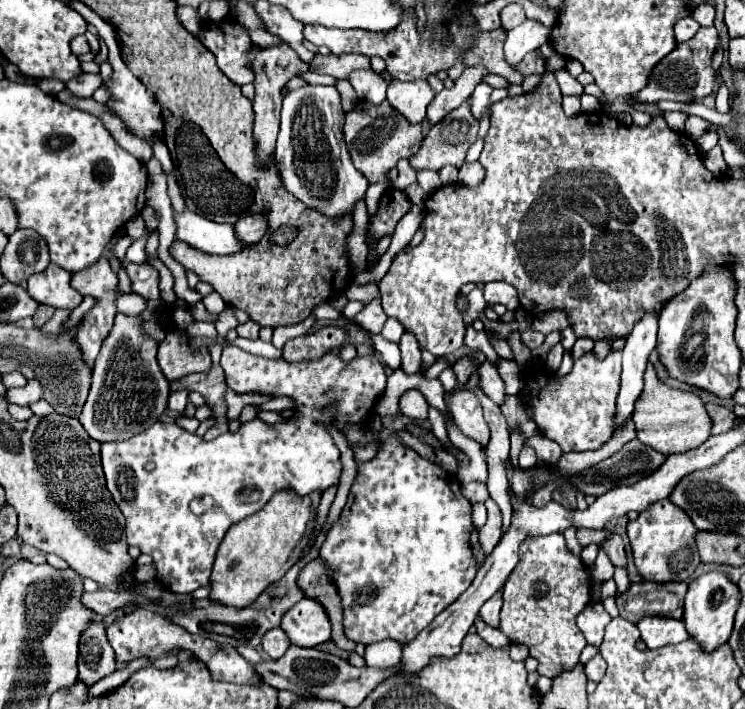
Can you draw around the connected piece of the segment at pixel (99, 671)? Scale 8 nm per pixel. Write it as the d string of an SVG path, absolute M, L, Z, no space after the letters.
M102 621L90 623L88 629L82 633L80 639L80 657L78 657L78 669L82 683L88 687L96 683L96 679L102 679L116 671L114 651L106 639L106 629Z

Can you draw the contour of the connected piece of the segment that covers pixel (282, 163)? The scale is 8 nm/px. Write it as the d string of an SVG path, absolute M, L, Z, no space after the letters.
M304 85L300 89L290 91L284 97L280 133L276 143L276 165L280 171L282 183L294 197L304 201L308 207L318 209L326 217L340 217L342 213L352 213L354 203L362 199L368 189L368 179L364 179L364 175L360 175L360 171L352 165L348 147L344 143L342 127L344 127L344 111L340 107L340 95L336 87Z

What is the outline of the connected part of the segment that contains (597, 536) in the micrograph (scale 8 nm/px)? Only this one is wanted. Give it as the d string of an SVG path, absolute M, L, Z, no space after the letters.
M580 529L578 531L578 539L580 539L580 545L582 547L586 547L586 545L590 545L590 543L604 543L604 539L608 539L608 537L612 537L612 533L610 531L606 531L606 529L602 529L602 531L596 531L596 529Z

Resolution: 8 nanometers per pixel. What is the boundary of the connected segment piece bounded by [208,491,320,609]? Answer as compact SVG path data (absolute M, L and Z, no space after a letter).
M278 491L262 511L232 525L228 529L228 535L222 539L216 563L212 565L212 591L208 599L220 605L244 609L258 599L264 587L270 587L272 583L280 581L284 573L300 559L302 549L308 545L318 503L320 493L298 497L288 491Z

